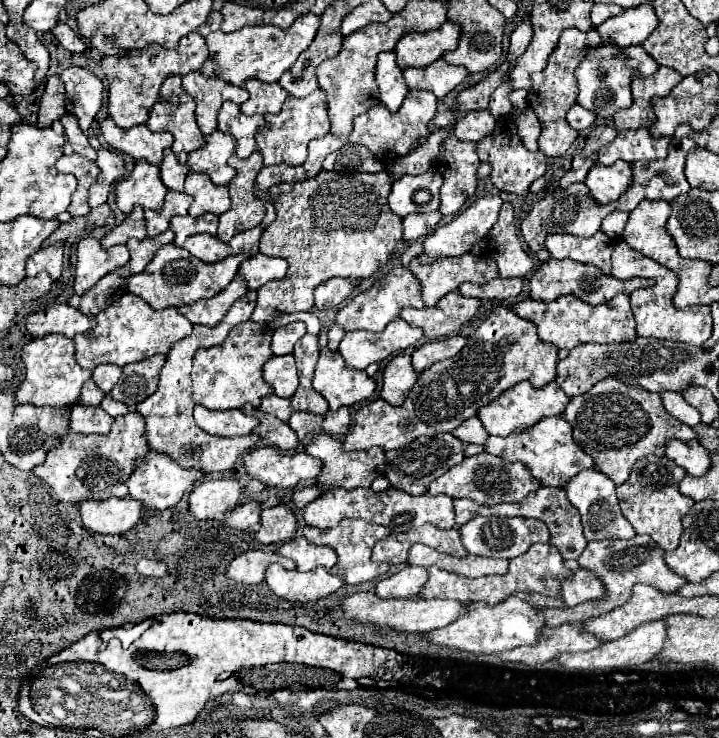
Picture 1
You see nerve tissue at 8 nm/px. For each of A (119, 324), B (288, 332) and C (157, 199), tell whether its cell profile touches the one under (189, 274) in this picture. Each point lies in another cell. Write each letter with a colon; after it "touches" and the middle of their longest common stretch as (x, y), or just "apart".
A: touches (149, 304)
B: apart
C: apart

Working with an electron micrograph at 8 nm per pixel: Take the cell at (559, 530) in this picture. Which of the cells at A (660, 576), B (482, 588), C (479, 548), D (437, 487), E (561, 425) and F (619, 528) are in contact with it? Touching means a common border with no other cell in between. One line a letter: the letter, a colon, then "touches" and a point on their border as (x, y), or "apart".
A: touches (583, 550)
B: touches (557, 549)
C: touches (512, 516)
D: touches (496, 503)
E: touches (553, 487)
F: touches (579, 514)

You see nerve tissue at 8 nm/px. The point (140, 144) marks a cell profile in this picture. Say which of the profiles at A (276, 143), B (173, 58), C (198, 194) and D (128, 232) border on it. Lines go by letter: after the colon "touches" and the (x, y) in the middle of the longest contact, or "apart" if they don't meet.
A: apart
B: touches (124, 127)
C: apart
D: apart

